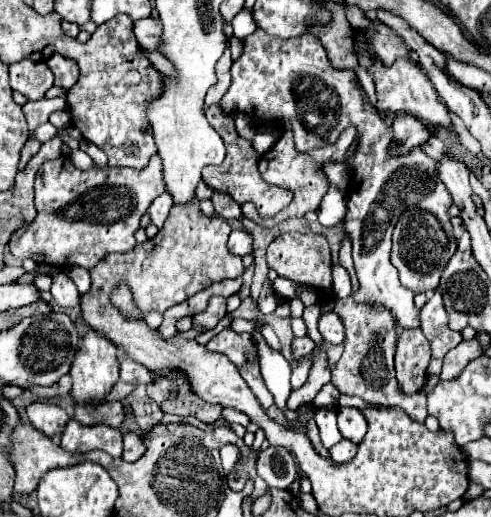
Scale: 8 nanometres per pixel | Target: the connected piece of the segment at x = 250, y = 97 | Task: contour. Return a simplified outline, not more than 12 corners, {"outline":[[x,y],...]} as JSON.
{"outline":[[258,29],[220,109],[298,151],[356,127],[344,229],[356,299],[420,327],[390,263],[396,219],[436,183],[318,37]]}

